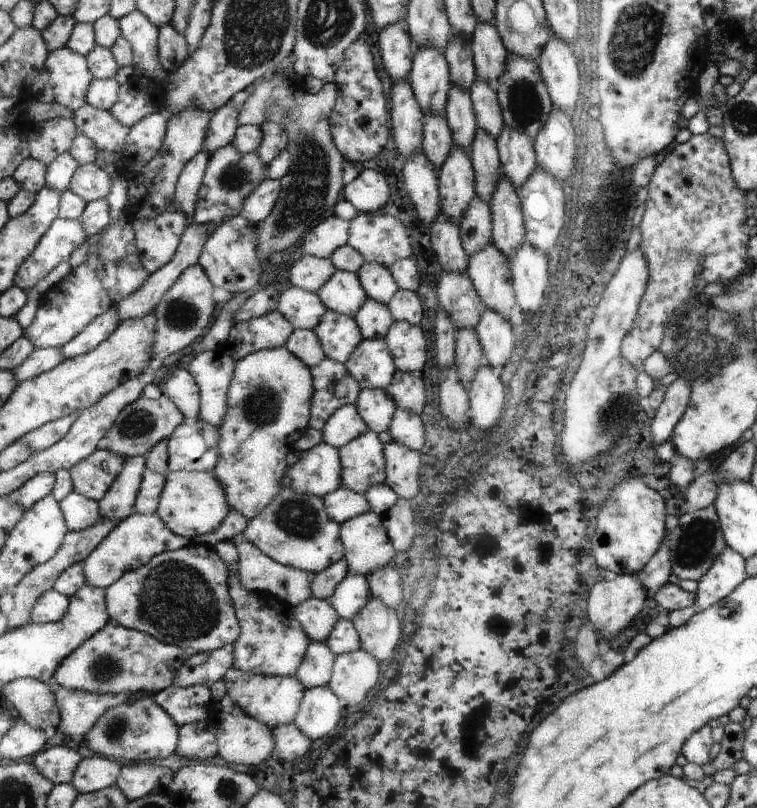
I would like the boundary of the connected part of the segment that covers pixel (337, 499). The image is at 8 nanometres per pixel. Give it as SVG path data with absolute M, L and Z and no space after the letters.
M344 486L331 492L323 500L329 516L338 524L346 523L371 510L365 496L354 492L353 489L344 488Z

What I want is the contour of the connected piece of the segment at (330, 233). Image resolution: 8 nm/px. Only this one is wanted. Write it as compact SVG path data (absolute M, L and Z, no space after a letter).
M336 214L326 217L307 233L302 244L304 254L321 259L330 258L334 250L348 243L351 226L351 221L345 221Z

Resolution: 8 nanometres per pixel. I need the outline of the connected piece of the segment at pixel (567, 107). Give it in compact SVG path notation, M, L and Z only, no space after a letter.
M554 37L550 44L546 44L538 63L542 68L541 75L546 76L545 85L550 88L549 96L554 96L553 106L568 116L576 106L580 90L578 62L572 54L572 48L565 40Z

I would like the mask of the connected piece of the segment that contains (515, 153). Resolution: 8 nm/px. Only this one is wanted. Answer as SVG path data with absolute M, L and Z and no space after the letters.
M506 126L496 141L502 171L520 192L537 171L536 147L526 133L514 132L514 129Z

